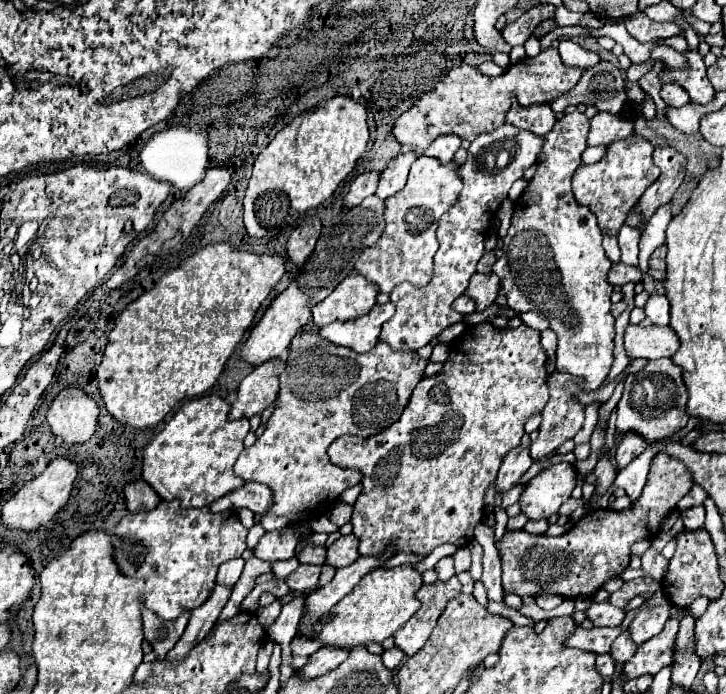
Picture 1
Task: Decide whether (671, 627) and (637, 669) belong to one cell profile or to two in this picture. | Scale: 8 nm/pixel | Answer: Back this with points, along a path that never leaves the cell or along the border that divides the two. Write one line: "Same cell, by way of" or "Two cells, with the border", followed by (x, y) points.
Same cell, by way of (649, 656), (639, 659)

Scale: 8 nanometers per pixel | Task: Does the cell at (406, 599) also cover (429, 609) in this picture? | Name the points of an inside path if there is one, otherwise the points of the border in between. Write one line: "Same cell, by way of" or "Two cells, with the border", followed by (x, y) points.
Two cells, with the border (393, 636), (418, 611), (418, 608), (420, 608), (421, 602), (417, 599), (416, 592), (423, 586), (423, 584)

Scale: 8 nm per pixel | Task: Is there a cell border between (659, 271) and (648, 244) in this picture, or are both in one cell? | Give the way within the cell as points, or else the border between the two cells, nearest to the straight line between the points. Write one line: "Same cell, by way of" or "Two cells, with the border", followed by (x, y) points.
Two cells, with the border (649, 275), (648, 262), (650, 256), (654, 253), (654, 250), (656, 250), (656, 248), (665, 245)

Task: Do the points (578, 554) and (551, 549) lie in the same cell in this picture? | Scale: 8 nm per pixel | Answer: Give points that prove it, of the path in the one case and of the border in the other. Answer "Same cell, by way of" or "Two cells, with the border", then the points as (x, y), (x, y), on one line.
Same cell, by way of (564, 555)

